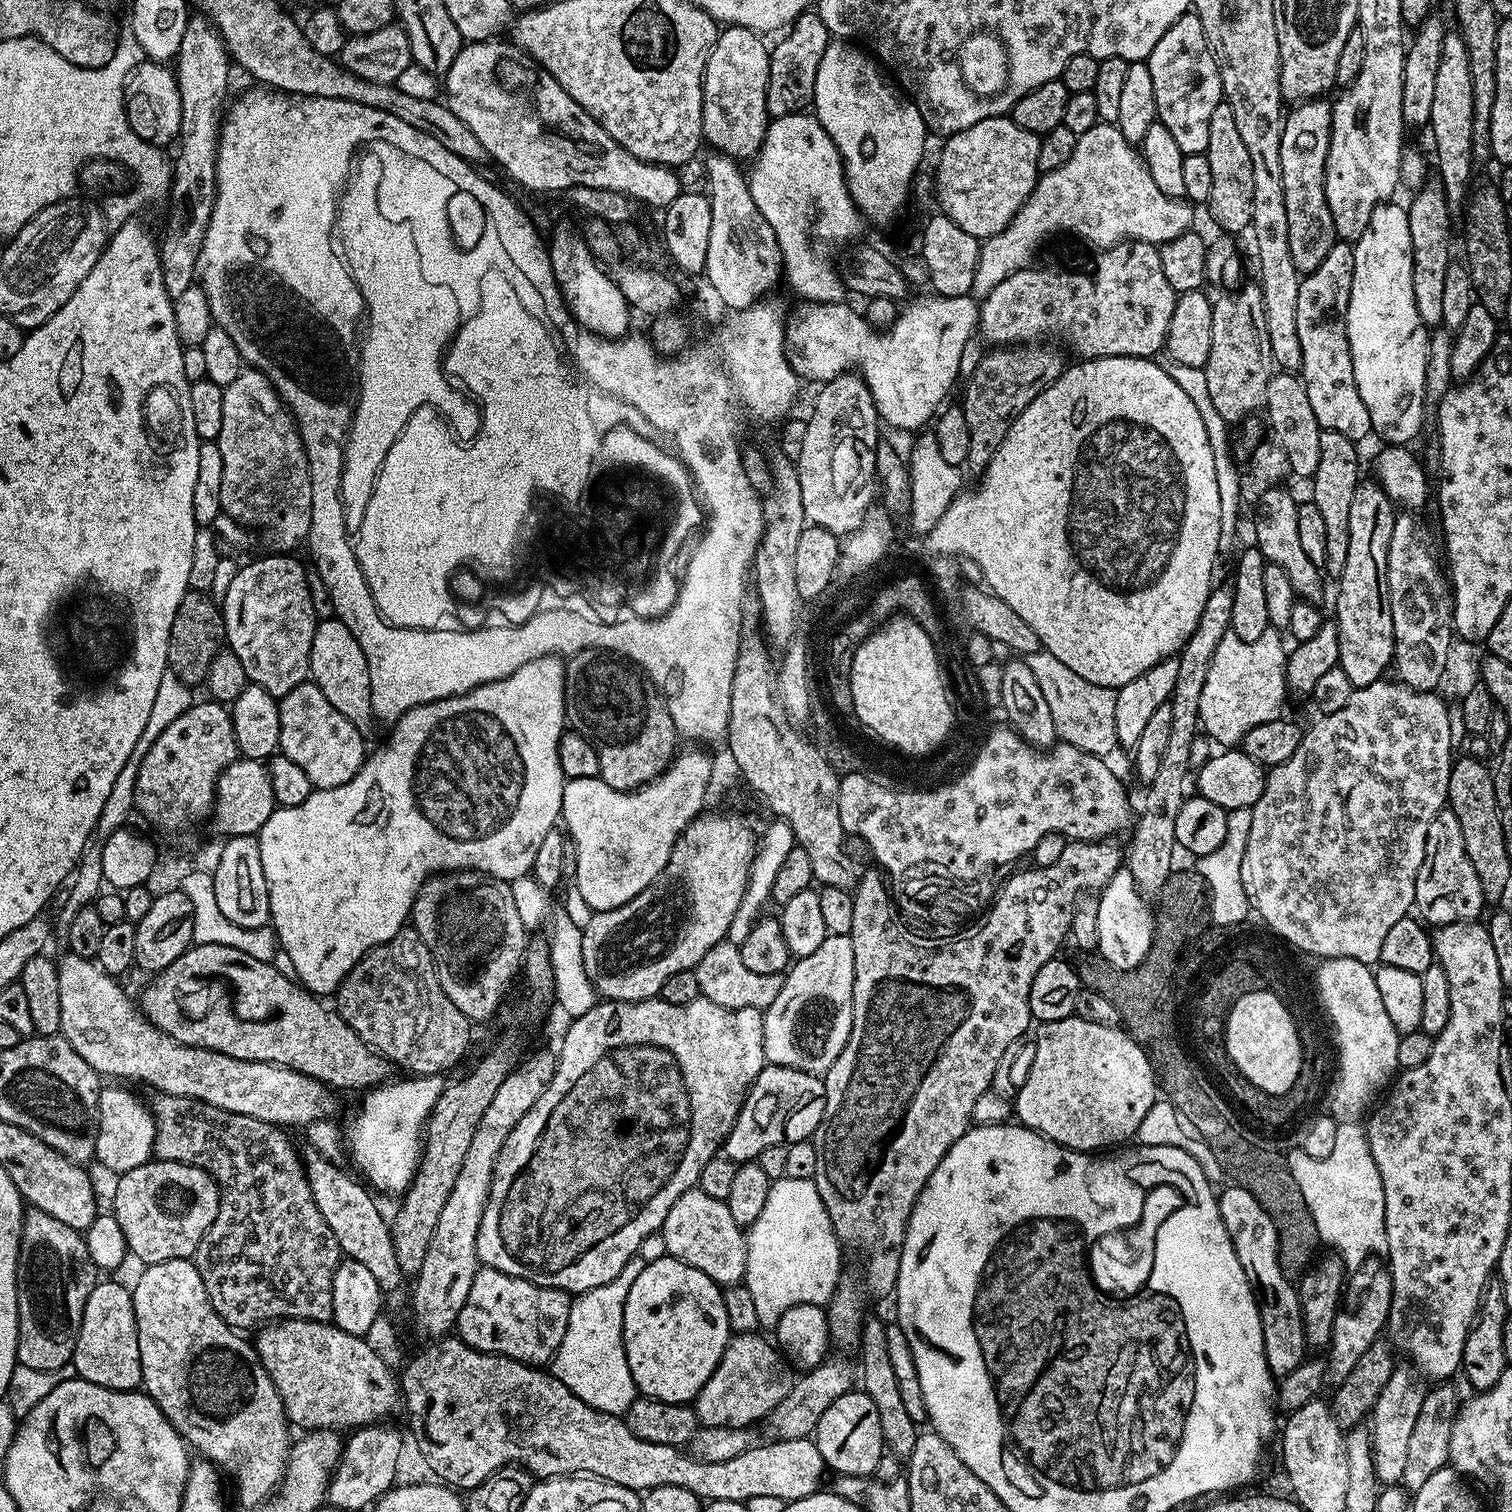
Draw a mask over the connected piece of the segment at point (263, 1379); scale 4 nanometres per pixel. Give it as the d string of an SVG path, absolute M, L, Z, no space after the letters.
M191 1259L187 1260L167 1260L157 1264L149 1264L143 1269L144 1273L137 1278L136 1284L131 1285L132 1301L134 1302L134 1314L136 1315L136 1325L138 1326L138 1350L142 1358L142 1388L147 1392L150 1399L166 1414L166 1418L178 1430L178 1434L184 1439L185 1444L196 1448L201 1457L212 1461L221 1473L230 1475L236 1479L236 1500L244 1508L255 1510L261 1503L267 1500L277 1488L284 1476L284 1468L287 1466L288 1454L290 1451L290 1439L288 1440L288 1428L290 1421L284 1412L282 1398L274 1386L274 1382L266 1374L262 1362L258 1358L255 1347L243 1340L241 1333L235 1328L231 1328L228 1323L221 1318L210 1298L206 1294L206 1286L202 1286L202 1278L198 1274L195 1263Z

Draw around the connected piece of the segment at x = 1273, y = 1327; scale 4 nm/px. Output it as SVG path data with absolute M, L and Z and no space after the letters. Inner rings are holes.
M1231 1186L1219 1193L1222 1222L1230 1234L1230 1242L1234 1246L1234 1254L1238 1254L1238 1262L1242 1262L1242 1270L1246 1270L1246 1278L1256 1296L1256 1305L1260 1311L1262 1322L1262 1342L1264 1357L1270 1366L1272 1375L1279 1378L1290 1374L1306 1359L1306 1334L1302 1322L1302 1306L1297 1285L1282 1274L1280 1255L1278 1254L1278 1230L1274 1222L1270 1222L1270 1214L1258 1206L1258 1198L1250 1194L1250 1190L1239 1186Z

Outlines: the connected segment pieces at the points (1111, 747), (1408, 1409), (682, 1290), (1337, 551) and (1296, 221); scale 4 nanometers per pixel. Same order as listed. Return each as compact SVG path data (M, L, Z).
M1029 652L1026 659L1050 706L1057 737L1065 744L1078 746L1078 750L1086 750L1095 756L1111 757L1111 752L1118 748L1114 734L1116 689L1094 686L1094 682L1086 682L1086 678L1078 678L1078 674L1070 670L1070 666L1058 662L1058 658L1054 658L1054 654L1049 652Z
M1398 1366L1390 1374L1378 1402L1372 1407L1370 1431L1372 1433L1372 1458L1374 1474L1381 1485L1400 1484L1406 1474L1406 1458L1408 1443L1414 1431L1414 1422L1418 1422L1418 1410L1422 1410L1425 1385L1415 1367Z
M667 1254L645 1263L624 1303L626 1362L640 1396L675 1404L695 1401L719 1365L729 1339L721 1285Z
M1321 431L1318 470L1310 478L1310 503L1318 506L1326 525L1326 562L1323 571L1332 578L1340 577L1346 566L1346 554L1350 551L1350 501L1354 499L1354 490L1362 479L1360 456L1356 448L1357 441L1346 438L1346 434Z
M1324 98L1306 100L1285 115L1280 129L1282 186L1286 198L1286 230L1290 234L1290 258L1301 274L1318 270L1326 254L1338 243L1334 218L1326 202L1324 175L1326 154L1330 150L1332 104Z

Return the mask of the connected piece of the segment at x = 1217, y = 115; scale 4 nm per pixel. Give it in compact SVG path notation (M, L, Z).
M1226 102L1214 106L1214 114L1210 114L1210 142L1206 153L1210 162L1211 189L1206 211L1212 215L1219 231L1224 234L1237 234L1243 230L1251 229L1252 215L1254 214L1254 166L1250 162L1250 153L1242 142L1242 134L1238 134L1238 125L1234 123L1234 110Z

